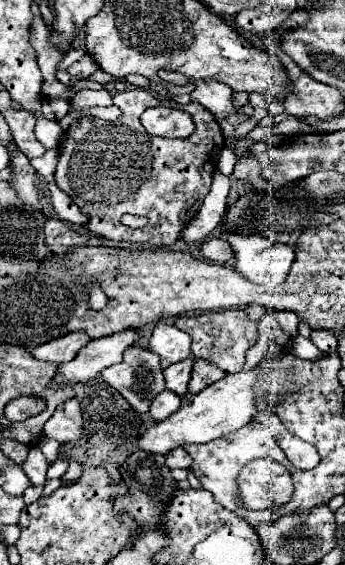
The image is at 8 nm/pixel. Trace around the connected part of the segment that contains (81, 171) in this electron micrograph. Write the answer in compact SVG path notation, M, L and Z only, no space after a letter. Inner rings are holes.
M147 89L115 93L113 105L121 109L115 121L85 115L63 133L55 183L91 219L87 225L91 233L113 241L169 247L181 237L181 231L201 209L211 189L213 171L219 151L225 147L225 137L211 111L195 101L185 105L185 111L197 125L189 139L155 137L141 127L139 117L145 109L173 105L169 99L159 99ZM123 213L145 215L149 217L149 225L143 229L129 229L119 221Z

